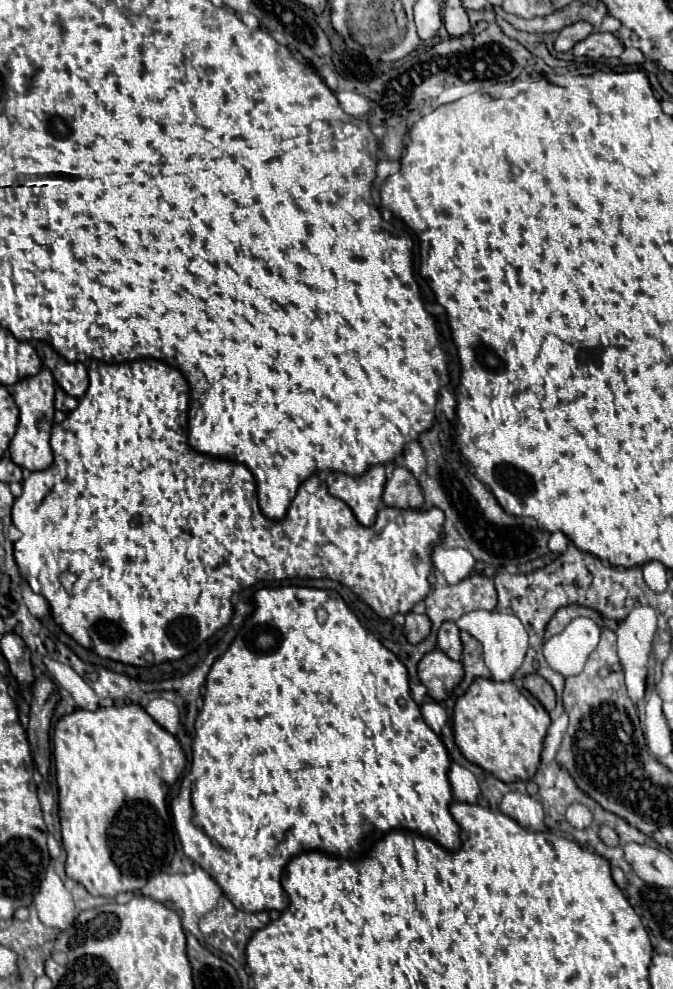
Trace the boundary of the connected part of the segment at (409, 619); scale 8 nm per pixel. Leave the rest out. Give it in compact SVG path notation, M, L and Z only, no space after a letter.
M409 612L405 616L405 626L403 626L403 632L407 636L407 640L411 644L419 644L423 638L427 638L431 630L431 622L427 618L427 614L415 614L415 612Z

